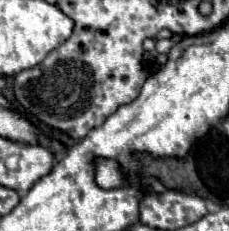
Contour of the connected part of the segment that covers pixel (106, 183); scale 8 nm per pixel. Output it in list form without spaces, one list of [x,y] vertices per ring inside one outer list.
[[[98,159],[96,183],[104,189],[110,189],[126,183],[126,177],[122,175],[122,171],[118,171],[118,163],[110,163],[110,159]]]

